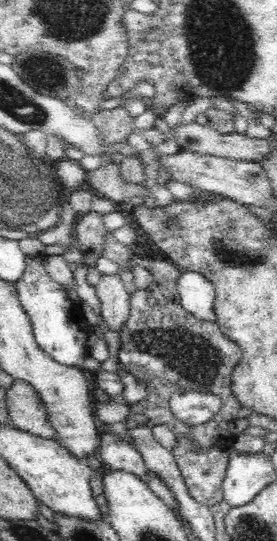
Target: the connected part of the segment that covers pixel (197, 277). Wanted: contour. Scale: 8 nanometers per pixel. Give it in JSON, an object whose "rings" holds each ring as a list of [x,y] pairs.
{"rings":[[[181,270],[175,287],[178,288],[184,309],[206,321],[217,321],[214,309],[215,287],[209,279],[198,272]]]}

